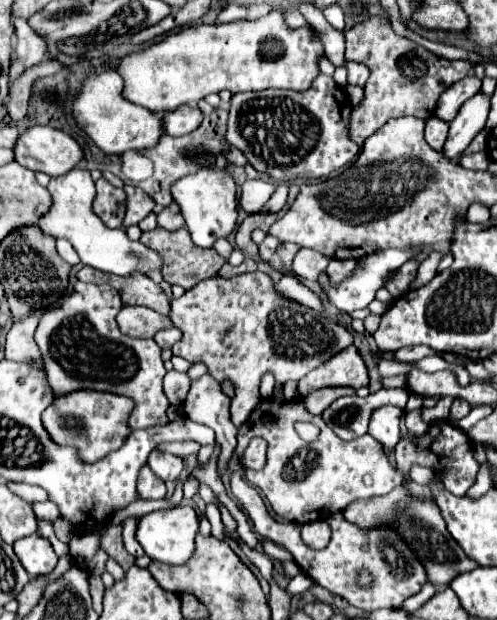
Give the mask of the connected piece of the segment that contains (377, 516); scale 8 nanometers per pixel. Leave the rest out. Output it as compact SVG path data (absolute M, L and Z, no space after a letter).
M404 486L396 488L394 492L390 492L386 496L352 502L344 510L344 518L348 522L358 524L358 526L378 526L382 522L390 522L390 526L398 526L398 530L402 530L402 536L404 536L406 544L418 554L418 558L422 558L422 564L426 566L428 580L436 586L446 586L458 574L464 574L464 572L470 572L470 570L478 568L478 562L468 558L462 552L462 548L458 546L458 542L446 530L446 522L440 514L438 506L430 500L422 500L418 496L408 494L404 490Z

